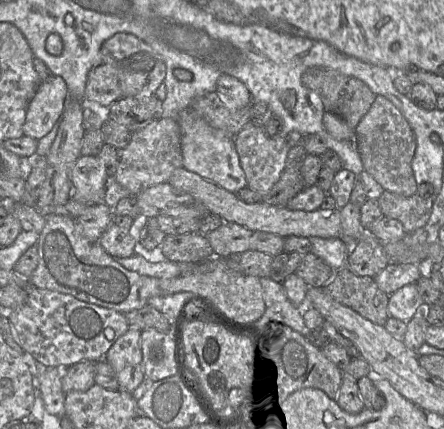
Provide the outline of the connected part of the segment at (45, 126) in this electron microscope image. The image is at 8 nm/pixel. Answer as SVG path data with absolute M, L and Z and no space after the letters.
M51 75L41 81L28 104L23 135L39 140L46 136L65 110L67 85L60 76Z

